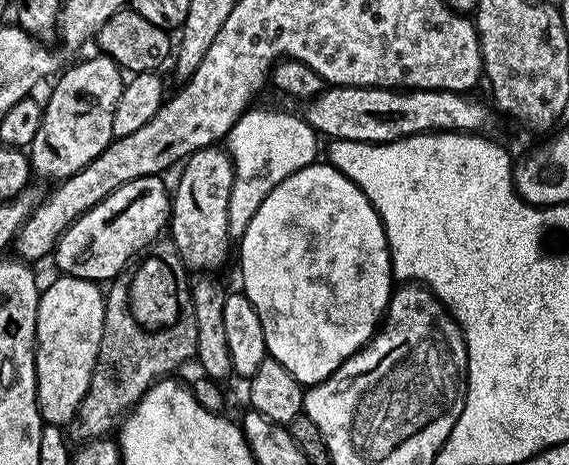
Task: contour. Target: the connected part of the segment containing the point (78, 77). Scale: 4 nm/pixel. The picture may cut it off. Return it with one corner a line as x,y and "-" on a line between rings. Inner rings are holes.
98,53
95,56
95,59
86,59
66,72
63,70
53,80
54,88
44,99
40,127
28,148
30,170
35,176
43,175
53,181
67,179
100,157
106,146
114,142
112,119
124,86
124,75
107,55

